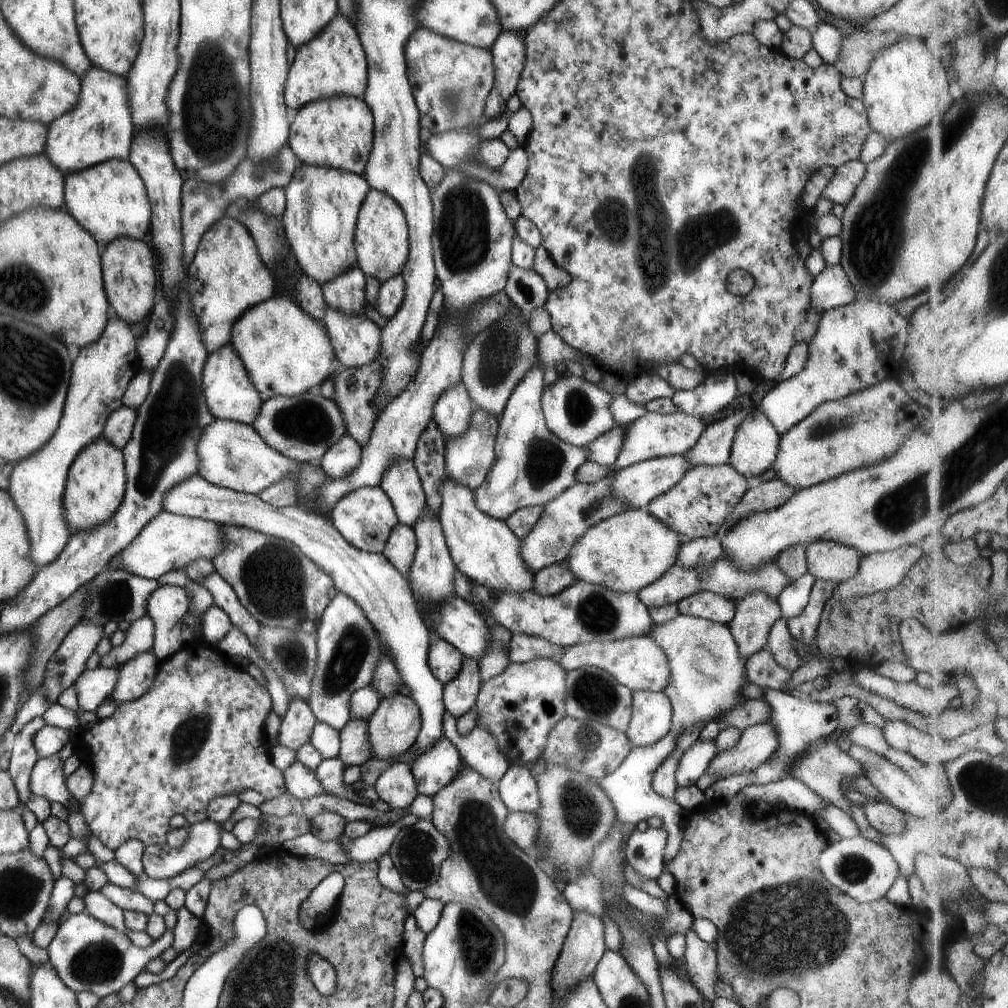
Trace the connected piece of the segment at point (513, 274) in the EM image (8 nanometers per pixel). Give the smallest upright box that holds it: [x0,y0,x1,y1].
[504,265,549,317]

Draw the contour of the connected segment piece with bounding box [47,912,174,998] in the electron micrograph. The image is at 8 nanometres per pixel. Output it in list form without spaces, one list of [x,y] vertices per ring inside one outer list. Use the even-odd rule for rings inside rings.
[[[79,912],[65,915],[47,950],[50,962],[64,986],[77,993],[89,992],[96,994],[98,998],[105,998],[113,993],[120,993],[120,988],[124,988],[138,974],[144,972],[146,964],[160,958],[160,954],[172,946],[173,940],[174,931],[166,929],[155,940],[154,947],[137,947],[130,942],[126,931],[120,932],[86,912]]]

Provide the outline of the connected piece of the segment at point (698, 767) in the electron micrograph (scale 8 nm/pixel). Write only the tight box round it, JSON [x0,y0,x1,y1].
[676,738,716,788]

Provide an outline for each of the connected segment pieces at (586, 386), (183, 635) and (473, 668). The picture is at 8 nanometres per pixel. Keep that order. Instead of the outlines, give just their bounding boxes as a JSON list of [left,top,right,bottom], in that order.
[[541,375,618,447],[146,585,196,663],[443,656,480,719]]

